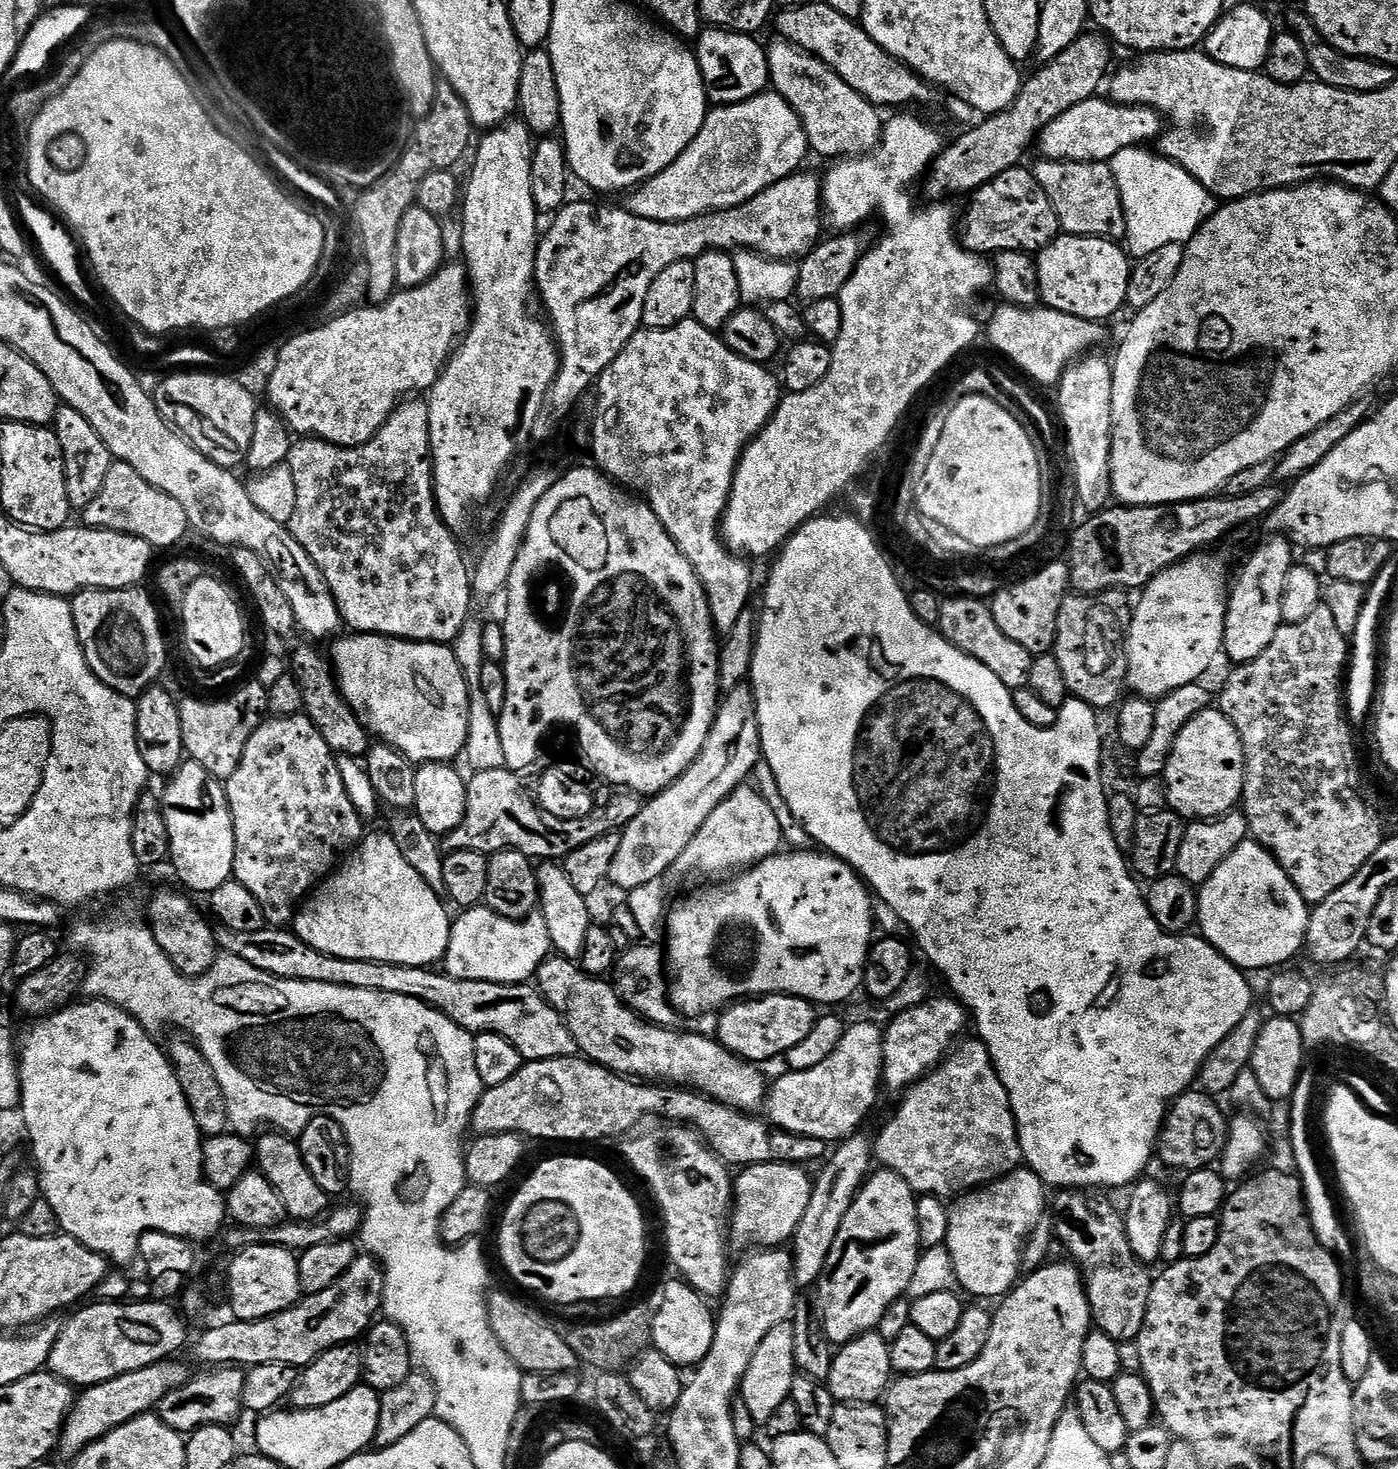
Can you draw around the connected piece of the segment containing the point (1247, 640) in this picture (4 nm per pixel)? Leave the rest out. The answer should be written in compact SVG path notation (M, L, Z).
M1273 535L1273 540L1268 540L1248 560L1240 581L1233 583L1228 597L1228 613L1224 627L1223 655L1229 656L1233 665L1248 664L1258 658L1274 642L1274 634L1278 634L1281 624L1285 623L1282 606L1284 591L1287 586L1287 576L1290 574L1294 559L1291 539L1283 535Z

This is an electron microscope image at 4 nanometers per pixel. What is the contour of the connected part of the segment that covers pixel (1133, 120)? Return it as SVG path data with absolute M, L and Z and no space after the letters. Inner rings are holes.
M1093 98L1078 102L1074 110L1066 110L1062 118L1056 118L1040 131L1038 137L1039 155L1045 160L1066 162L1110 162L1118 150L1138 148L1155 141L1162 132L1162 117L1154 108L1135 104L1113 104L1111 99Z

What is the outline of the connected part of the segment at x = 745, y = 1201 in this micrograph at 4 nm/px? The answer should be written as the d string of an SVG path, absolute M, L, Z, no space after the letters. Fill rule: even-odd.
M755 1164L754 1166L750 1166L749 1168L743 1169L735 1177L734 1180L734 1207L732 1210L732 1223L730 1225L730 1236L733 1241L736 1240L740 1244L756 1244L752 1246L759 1246L761 1249L767 1250L770 1248L775 1248L777 1246L784 1246L795 1237L796 1231L798 1230L798 1226L802 1222L802 1218L806 1214L806 1208L810 1206L810 1200L812 1198L812 1192L814 1189L814 1180L813 1177L808 1177L807 1167L801 1166L799 1164Z

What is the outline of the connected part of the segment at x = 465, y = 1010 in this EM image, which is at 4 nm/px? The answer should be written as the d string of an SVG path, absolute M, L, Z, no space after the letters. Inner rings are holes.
M220 926L215 929L215 933L217 945L227 955L242 958L242 962L250 962L250 966L269 972L271 976L287 980L326 982L330 986L346 986L418 998L449 1016L458 1027L466 1029L467 1032L489 1032L506 1038L506 1042L513 1044L525 1062L574 1056L578 1052L563 1016L560 1016L558 1010L554 1010L554 1006L550 1006L528 982L495 984L477 980L456 980L448 975L447 971L433 970L431 967L415 968L373 960L334 958L330 954L314 950L314 946L306 946L306 942L302 942L302 938L298 938L295 931L285 930L280 926L266 926L262 930L254 930L254 934L238 934L238 930Z

